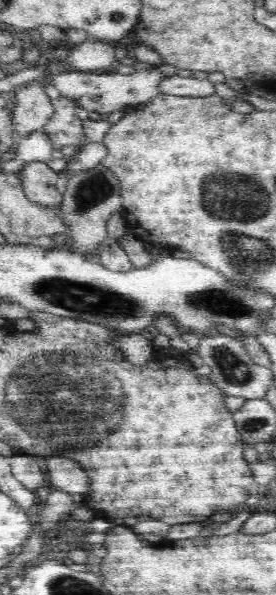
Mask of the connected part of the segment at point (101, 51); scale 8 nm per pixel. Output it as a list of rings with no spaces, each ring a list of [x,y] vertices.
[[[87,41],[69,52],[65,64],[73,66],[76,71],[96,72],[117,64],[119,56],[115,58],[115,50],[119,50],[116,42]]]

